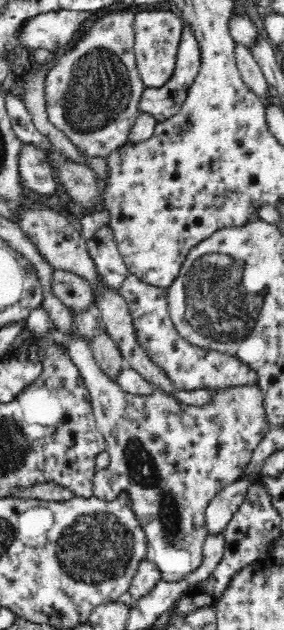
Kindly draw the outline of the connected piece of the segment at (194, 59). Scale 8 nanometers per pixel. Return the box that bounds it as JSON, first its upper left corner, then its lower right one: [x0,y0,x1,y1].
[139,24,200,122]

